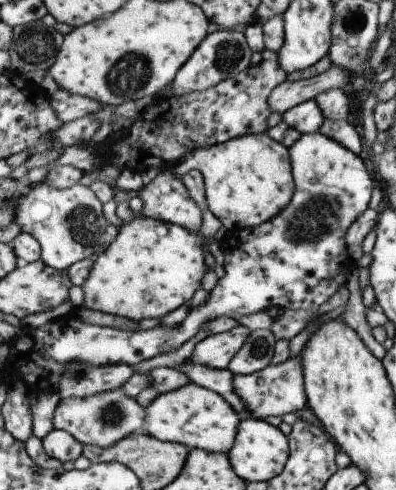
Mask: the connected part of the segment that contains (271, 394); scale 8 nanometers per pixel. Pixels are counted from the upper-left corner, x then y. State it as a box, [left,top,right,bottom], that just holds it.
[235,351,309,417]

